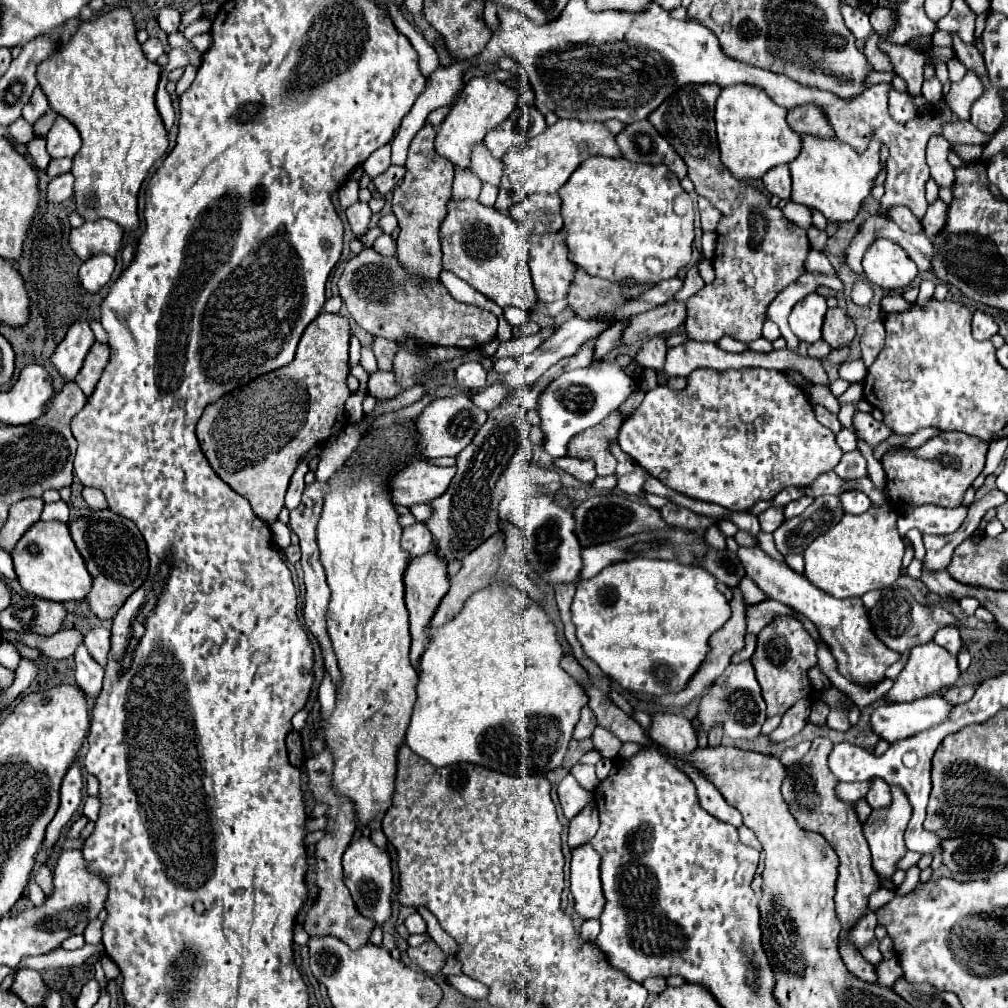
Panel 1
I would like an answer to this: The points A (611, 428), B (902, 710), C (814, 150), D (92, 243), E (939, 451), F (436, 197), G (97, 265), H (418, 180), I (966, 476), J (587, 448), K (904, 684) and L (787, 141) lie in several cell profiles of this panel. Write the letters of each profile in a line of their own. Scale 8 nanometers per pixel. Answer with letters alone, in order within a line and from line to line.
A J
B
C
D
E I
F H
G
K
L

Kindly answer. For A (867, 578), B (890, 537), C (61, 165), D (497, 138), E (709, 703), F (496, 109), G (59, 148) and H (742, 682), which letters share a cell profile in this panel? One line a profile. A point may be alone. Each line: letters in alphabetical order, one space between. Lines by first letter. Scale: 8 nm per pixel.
A B
C
D
E H
F
G

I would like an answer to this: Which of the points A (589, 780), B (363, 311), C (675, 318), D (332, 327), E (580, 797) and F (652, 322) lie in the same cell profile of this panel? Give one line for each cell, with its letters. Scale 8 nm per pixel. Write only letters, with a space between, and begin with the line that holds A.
A
B
C F
D
E

